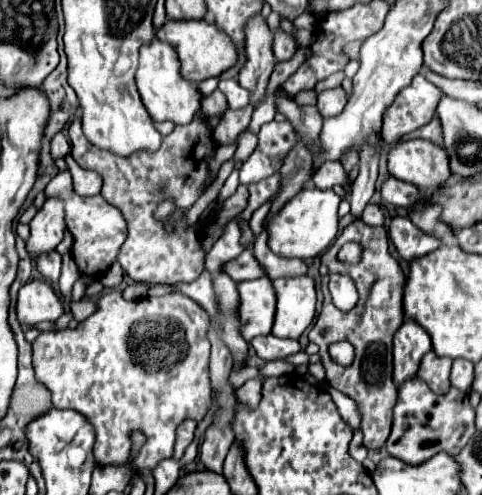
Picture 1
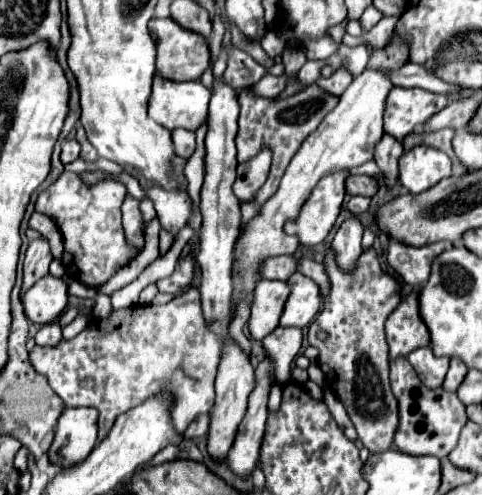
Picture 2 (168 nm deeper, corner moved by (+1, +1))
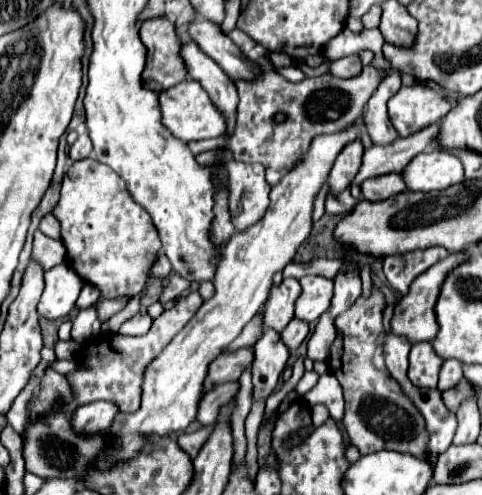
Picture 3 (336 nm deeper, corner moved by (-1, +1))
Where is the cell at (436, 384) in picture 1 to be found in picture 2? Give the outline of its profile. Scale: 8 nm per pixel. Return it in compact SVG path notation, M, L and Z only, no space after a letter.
M423 346L413 350L407 360L411 362L413 370L421 378L421 382L429 388L439 388L445 380L447 368L449 368L449 358L437 358L431 350L431 346Z

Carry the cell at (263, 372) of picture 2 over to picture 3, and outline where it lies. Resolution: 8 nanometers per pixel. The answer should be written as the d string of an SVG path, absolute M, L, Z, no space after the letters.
M265 330L253 346L253 352L253 402L265 402L273 394L285 370L289 350L275 330Z

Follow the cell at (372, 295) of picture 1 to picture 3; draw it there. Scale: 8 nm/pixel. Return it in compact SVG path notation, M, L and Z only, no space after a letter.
M373 286L369 298L359 298L347 312L335 318L337 336L329 348L329 370L343 386L345 394L345 430L351 444L355 444L361 454L371 454L379 450L395 450L413 456L427 456L425 444L427 434L423 434L423 416L409 398L401 392L401 386L391 378L383 360L383 310L387 302L379 288Z

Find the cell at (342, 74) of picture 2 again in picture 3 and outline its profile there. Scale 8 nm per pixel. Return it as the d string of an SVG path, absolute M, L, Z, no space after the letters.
M345 56L339 60L333 60L329 66L329 74L333 74L335 78L355 78L359 76L359 72L363 70L359 56Z

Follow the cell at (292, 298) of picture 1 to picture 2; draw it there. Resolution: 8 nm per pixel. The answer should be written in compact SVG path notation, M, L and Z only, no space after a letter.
M295 272L287 284L291 288L291 294L281 316L281 326L305 328L321 308L319 286L299 272Z

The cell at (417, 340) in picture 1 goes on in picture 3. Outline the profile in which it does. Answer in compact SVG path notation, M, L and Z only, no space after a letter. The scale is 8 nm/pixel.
M463 252L451 254L451 256L447 256L447 262L437 262L435 266L431 266L431 270L423 272L419 278L415 278L415 282L411 284L411 290L395 306L395 312L393 312L393 318L391 318L391 334L405 336L411 344L427 342L427 340L433 340L435 338L435 334L437 334L435 298L439 296L439 286L441 286L443 278L447 276L447 270L453 270L463 260L465 260L465 254Z

